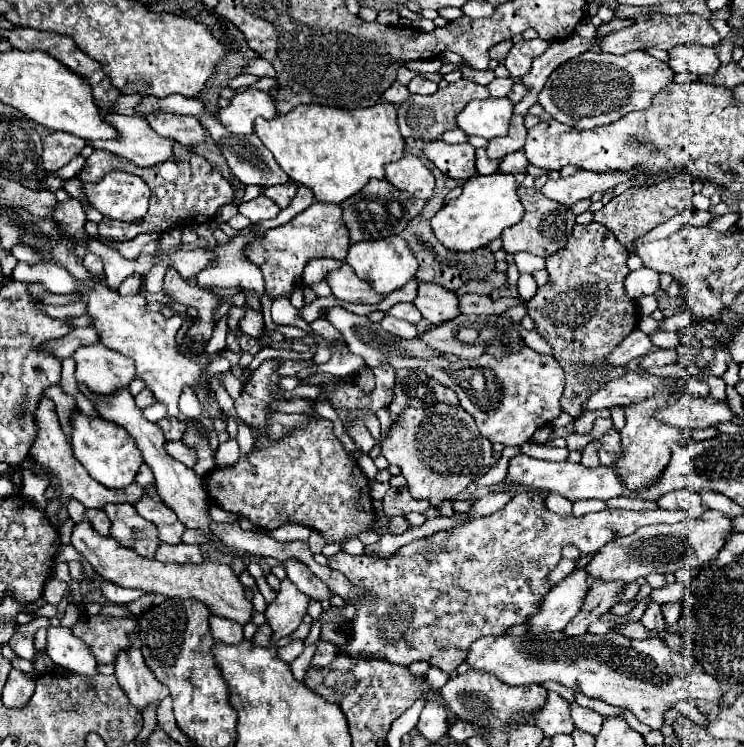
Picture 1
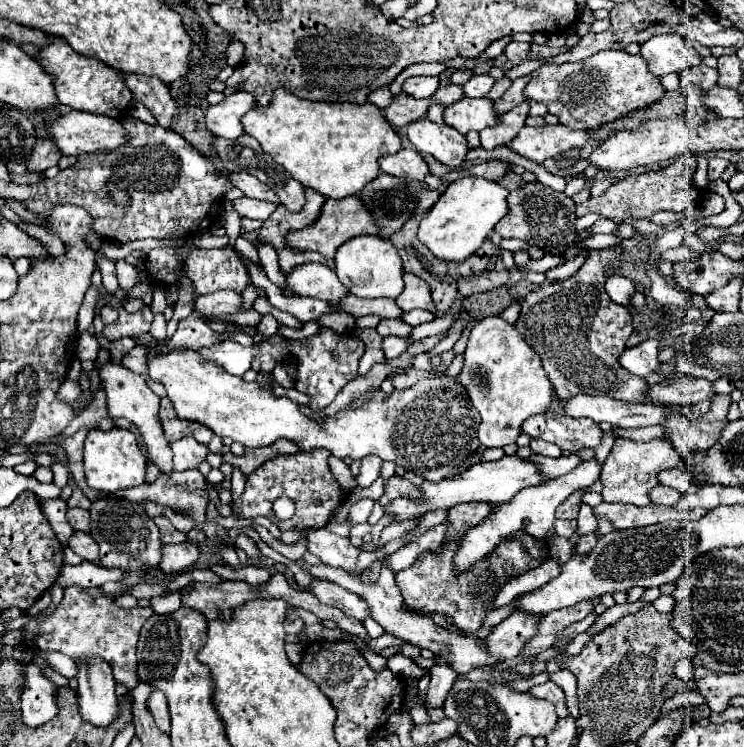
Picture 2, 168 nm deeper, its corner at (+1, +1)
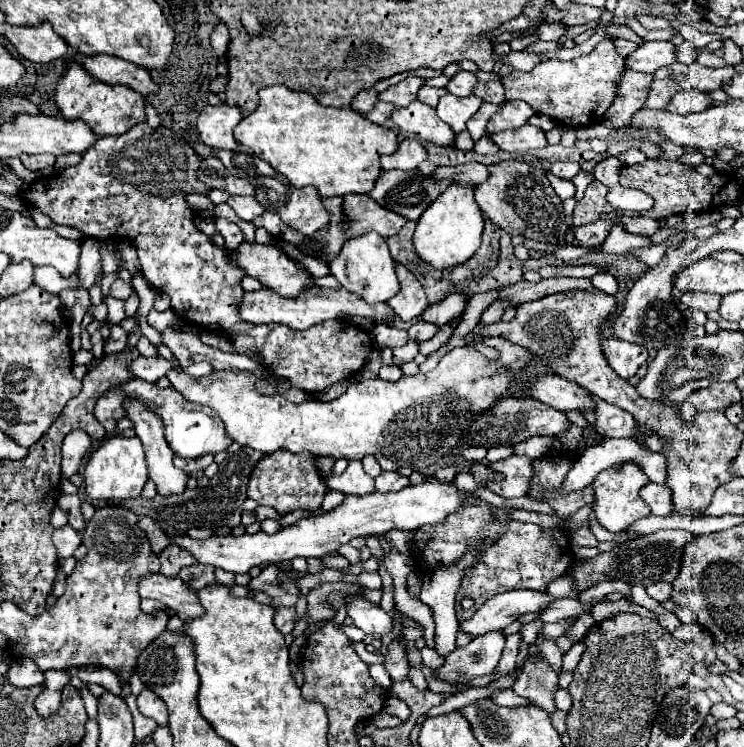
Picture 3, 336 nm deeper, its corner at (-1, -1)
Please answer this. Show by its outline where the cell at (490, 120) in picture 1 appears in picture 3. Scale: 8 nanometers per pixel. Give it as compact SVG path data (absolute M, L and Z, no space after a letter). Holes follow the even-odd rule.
M445 94L439 98L437 104L437 116L447 122L455 132L463 132L465 130L465 122L479 110L479 106L483 104L481 98L477 96L465 96L465 98L457 98L453 94Z

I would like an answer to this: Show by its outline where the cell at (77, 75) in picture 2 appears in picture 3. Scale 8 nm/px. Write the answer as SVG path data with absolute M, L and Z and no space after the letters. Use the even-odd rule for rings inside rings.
M71 62L65 76L57 84L57 108L65 120L83 120L93 134L107 136L107 134L125 134L131 126L145 122L145 98L139 92L133 92L127 86L111 86L103 82L95 82L81 70L77 62Z

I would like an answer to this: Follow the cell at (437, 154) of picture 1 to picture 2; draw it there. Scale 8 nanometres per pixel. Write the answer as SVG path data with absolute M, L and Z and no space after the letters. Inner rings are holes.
M427 118L417 120L415 124L409 124L407 138L417 150L429 152L433 158L437 158L439 162L451 168L461 166L469 152L469 146L463 134L455 132L449 126L437 126Z

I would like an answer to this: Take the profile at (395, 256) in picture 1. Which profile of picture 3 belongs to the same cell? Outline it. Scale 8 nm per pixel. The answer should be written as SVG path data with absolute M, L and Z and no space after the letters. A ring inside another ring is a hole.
M375 232L363 234L361 238L347 240L343 244L341 252L329 262L329 268L331 268L331 274L339 280L339 284L343 288L347 288L349 292L361 296L367 304L387 302L397 292L395 262L393 262L393 258L389 254L389 248L387 248L385 240Z

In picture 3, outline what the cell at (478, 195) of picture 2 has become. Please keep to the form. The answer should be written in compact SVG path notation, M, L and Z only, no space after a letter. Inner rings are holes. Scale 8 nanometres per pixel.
M451 184L421 214L415 234L413 234L413 246L415 246L417 256L429 266L437 270L455 268L457 264L467 262L477 252L481 244L481 232L483 232L483 214L473 198L473 186Z

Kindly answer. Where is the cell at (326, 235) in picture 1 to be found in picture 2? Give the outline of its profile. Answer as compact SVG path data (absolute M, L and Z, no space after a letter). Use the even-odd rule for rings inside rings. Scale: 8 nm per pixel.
M347 196L347 200L327 200L321 208L321 214L317 216L317 220L311 226L305 226L301 230L291 230L285 238L287 246L293 252L319 252L325 258L333 258L335 252L339 250L339 246L343 246L347 240L361 236L361 234L377 234L377 226L375 220L371 220L371 214L363 208L363 204L359 202L359 198L355 196Z

